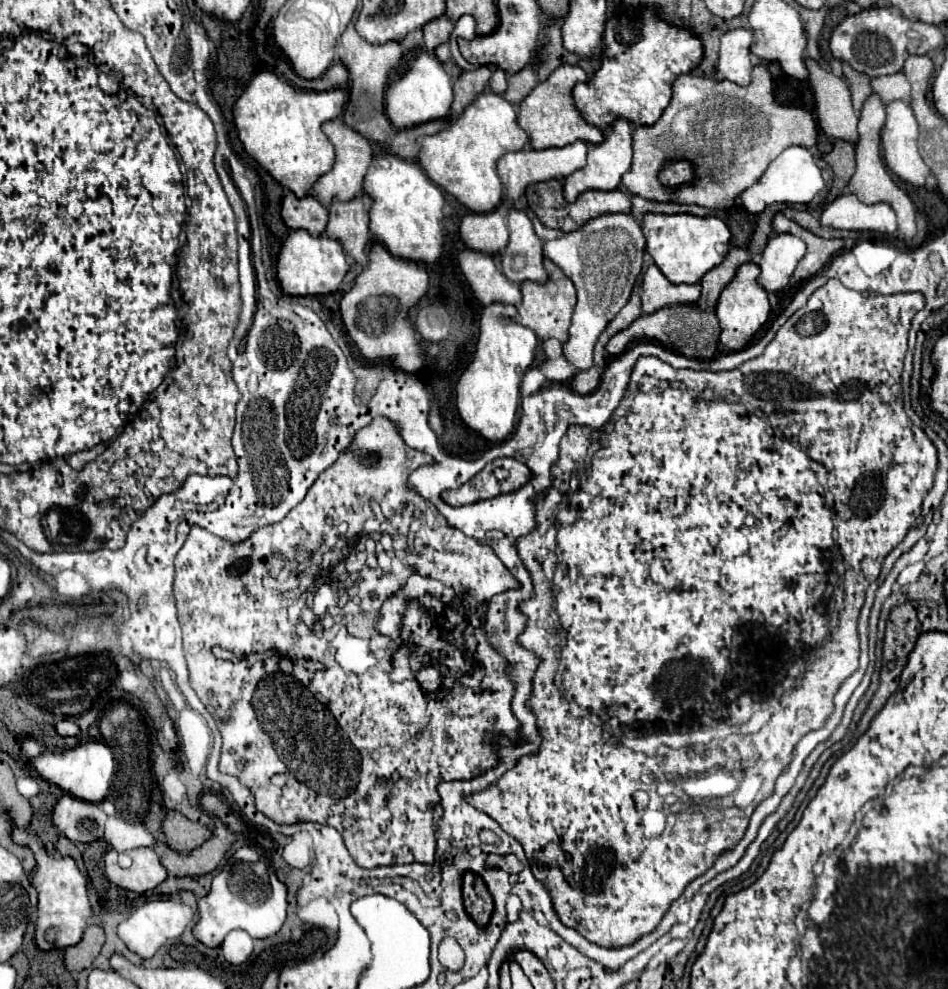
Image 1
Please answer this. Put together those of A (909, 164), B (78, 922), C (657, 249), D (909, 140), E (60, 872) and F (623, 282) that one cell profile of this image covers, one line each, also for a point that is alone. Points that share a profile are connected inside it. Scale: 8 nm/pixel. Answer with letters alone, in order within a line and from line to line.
A D
B E
C
F

